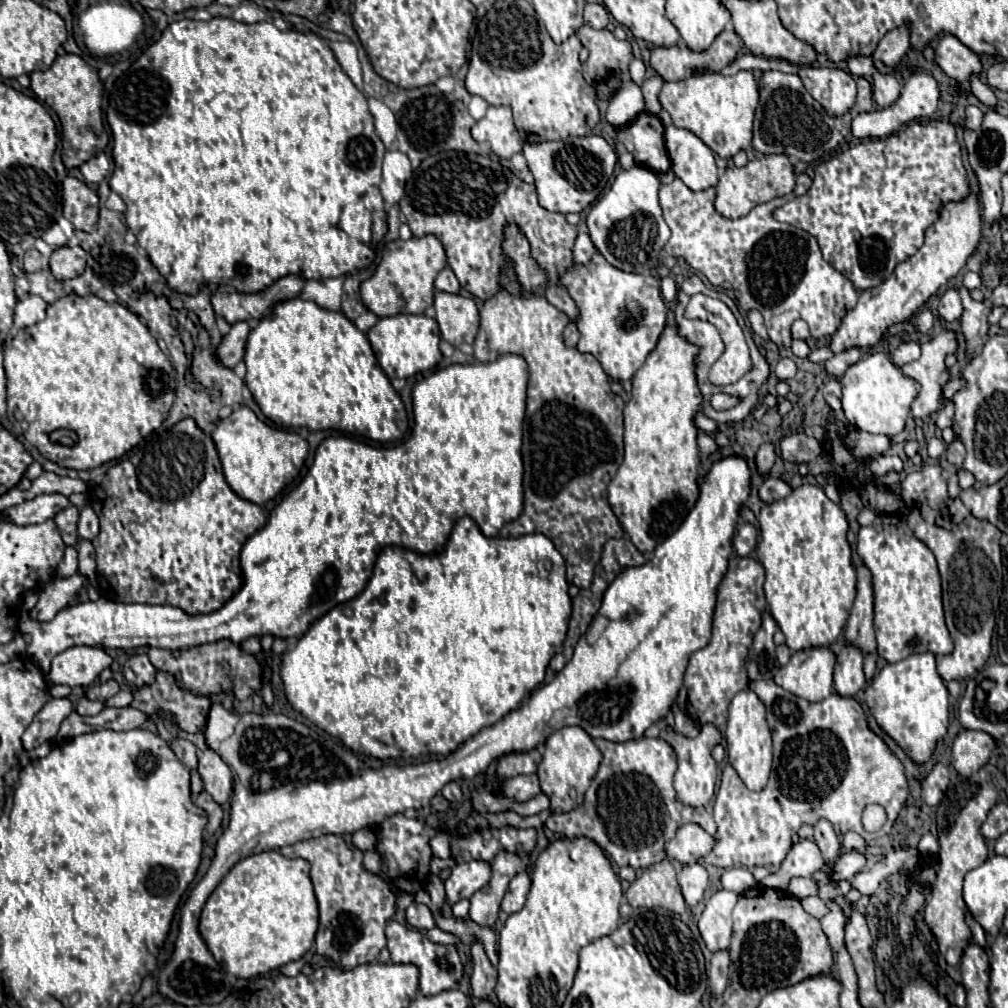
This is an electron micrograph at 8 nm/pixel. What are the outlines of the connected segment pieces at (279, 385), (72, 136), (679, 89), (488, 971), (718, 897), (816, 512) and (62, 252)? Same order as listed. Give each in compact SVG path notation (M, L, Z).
M300 297L282 301L274 307L270 317L264 317L258 327L250 331L246 343L246 385L250 387L262 413L284 427L308 429L340 429L354 435L386 443L402 439L408 433L408 417L402 399L382 373L366 333L362 333L344 313L318 307L314 301Z
M62 55L46 71L36 71L30 75L32 91L36 97L52 107L62 123L62 161L66 169L80 167L94 155L102 153L110 141L102 123L102 81L98 71L92 69L78 55Z
M750 71L736 75L706 73L702 77L686 77L682 81L664 83L660 105L670 113L676 127L684 127L700 137L722 159L732 159L738 151L746 151L752 143L752 121L758 107L758 85Z
M474 941L474 943L470 945L470 949L472 949L472 959L474 959L474 973L472 973L472 977L470 977L472 997L476 997L476 999L486 999L486 997L494 991L494 987L496 987L496 983L498 983L498 973L496 973L496 969L492 967L490 959L486 957L482 943Z
M716 891L706 903L702 917L698 921L698 929L706 947L716 953L730 947L732 935L732 909L738 901L738 895L732 891Z
M816 485L796 487L788 497L764 505L758 517L760 523L760 541L758 541L758 559L766 569L766 601L770 615L782 629L786 645L792 651L802 651L810 647L830 647L842 633L846 619L850 615L854 597L856 597L856 571L852 565L852 549L846 539L848 521L840 505L832 503L824 491Z
M60 247L50 257L50 269L60 281L74 279L86 269L86 251L82 247Z

